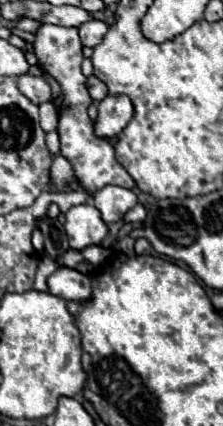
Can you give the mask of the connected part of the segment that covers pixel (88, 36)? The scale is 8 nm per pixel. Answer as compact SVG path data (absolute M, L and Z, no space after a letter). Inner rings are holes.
M92 19L92 21L84 23L84 25L80 25L78 29L80 29L80 41L82 41L82 45L84 47L96 47L104 39L104 35L108 31L108 25L104 21Z

